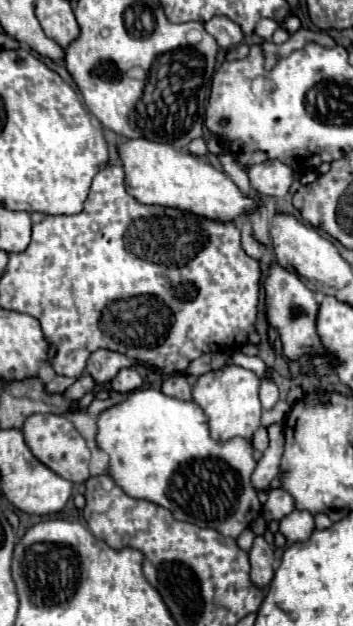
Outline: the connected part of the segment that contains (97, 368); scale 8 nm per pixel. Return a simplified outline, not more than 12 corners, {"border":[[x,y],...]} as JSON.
{"border":[[109,349],[95,351],[87,373],[109,383],[137,361]]}

